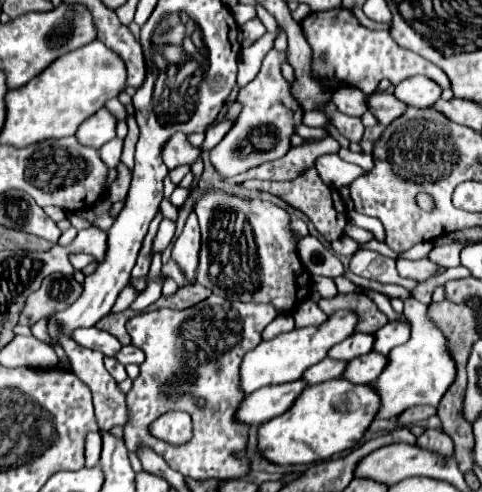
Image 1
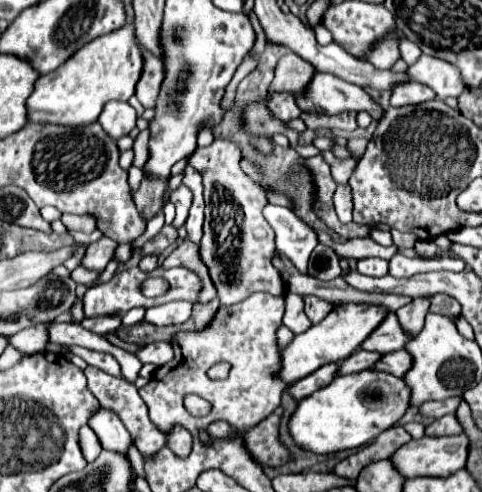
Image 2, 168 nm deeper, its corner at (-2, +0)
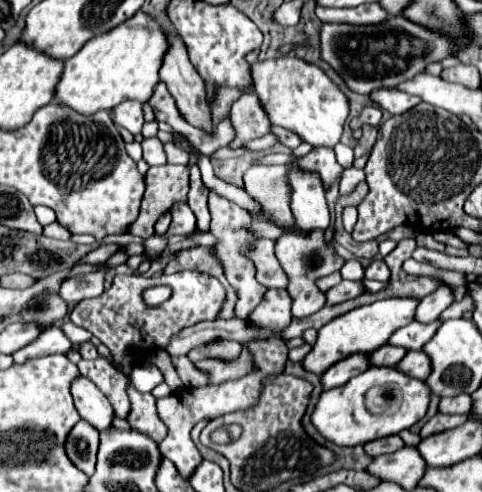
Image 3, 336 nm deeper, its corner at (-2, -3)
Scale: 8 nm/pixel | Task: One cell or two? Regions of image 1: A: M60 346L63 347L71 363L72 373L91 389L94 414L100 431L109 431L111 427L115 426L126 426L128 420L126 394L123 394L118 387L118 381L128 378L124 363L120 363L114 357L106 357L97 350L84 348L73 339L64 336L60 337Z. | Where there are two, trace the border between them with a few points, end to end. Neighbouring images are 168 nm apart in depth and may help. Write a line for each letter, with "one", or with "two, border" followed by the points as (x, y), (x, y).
A: two, border (106, 357), (103, 360), (104, 367), (117, 381)

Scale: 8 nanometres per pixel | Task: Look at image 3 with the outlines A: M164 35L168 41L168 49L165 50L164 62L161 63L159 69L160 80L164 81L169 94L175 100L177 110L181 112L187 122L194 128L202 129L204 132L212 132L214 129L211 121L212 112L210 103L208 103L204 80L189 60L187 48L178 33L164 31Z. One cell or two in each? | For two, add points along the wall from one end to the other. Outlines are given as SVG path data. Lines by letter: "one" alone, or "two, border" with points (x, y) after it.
A: one

